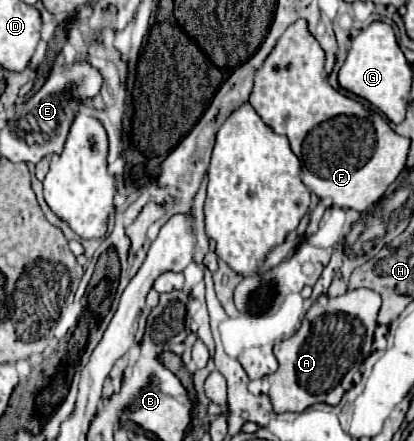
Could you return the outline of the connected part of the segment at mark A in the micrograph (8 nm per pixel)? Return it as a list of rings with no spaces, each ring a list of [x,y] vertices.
[[[348,289],[340,297],[320,295],[314,301],[302,327],[292,337],[274,345],[274,355],[280,365],[276,373],[268,375],[268,397],[276,413],[304,411],[314,403],[340,403],[344,391],[352,387],[360,365],[372,353],[380,303],[380,295],[372,289]]]

